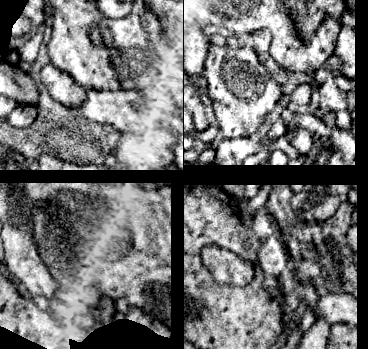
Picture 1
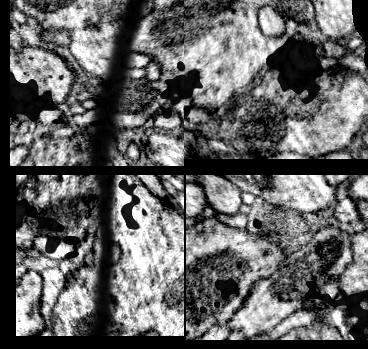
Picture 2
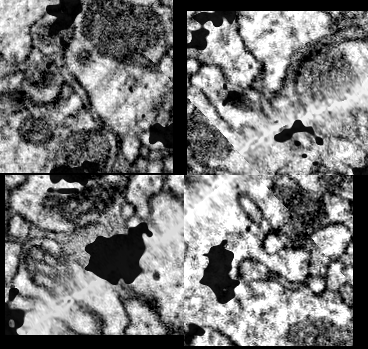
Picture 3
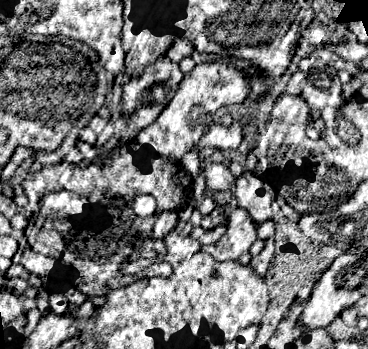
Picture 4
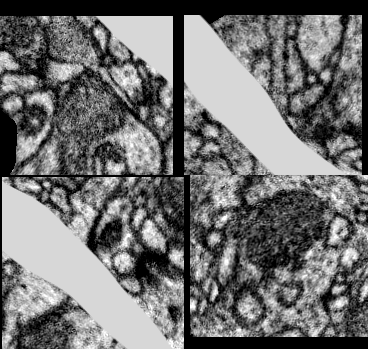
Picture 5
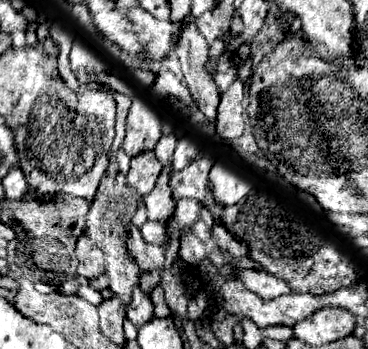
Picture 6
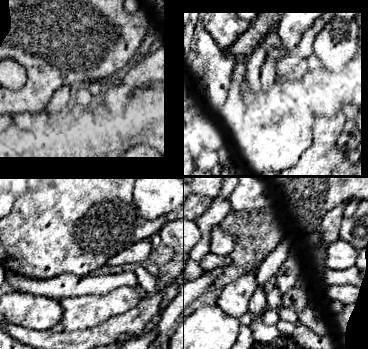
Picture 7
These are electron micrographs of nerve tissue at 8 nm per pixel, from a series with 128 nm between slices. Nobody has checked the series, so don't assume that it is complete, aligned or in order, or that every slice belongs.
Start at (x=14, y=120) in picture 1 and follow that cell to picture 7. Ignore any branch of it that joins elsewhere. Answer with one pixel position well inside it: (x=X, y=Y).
(x=340, y=256)

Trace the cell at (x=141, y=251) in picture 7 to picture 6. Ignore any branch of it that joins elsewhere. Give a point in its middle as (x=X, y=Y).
(x=225, y=239)

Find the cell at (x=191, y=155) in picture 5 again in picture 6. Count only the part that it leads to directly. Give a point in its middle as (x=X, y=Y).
(x=88, y=293)

